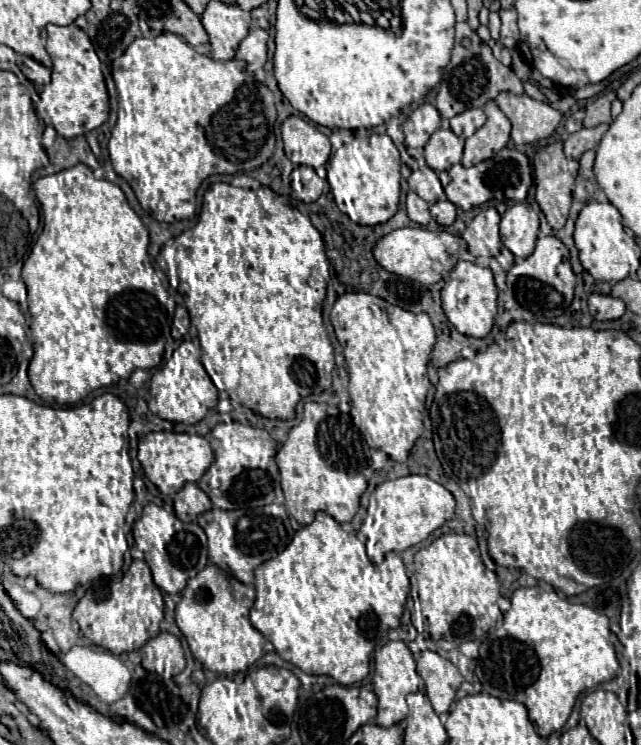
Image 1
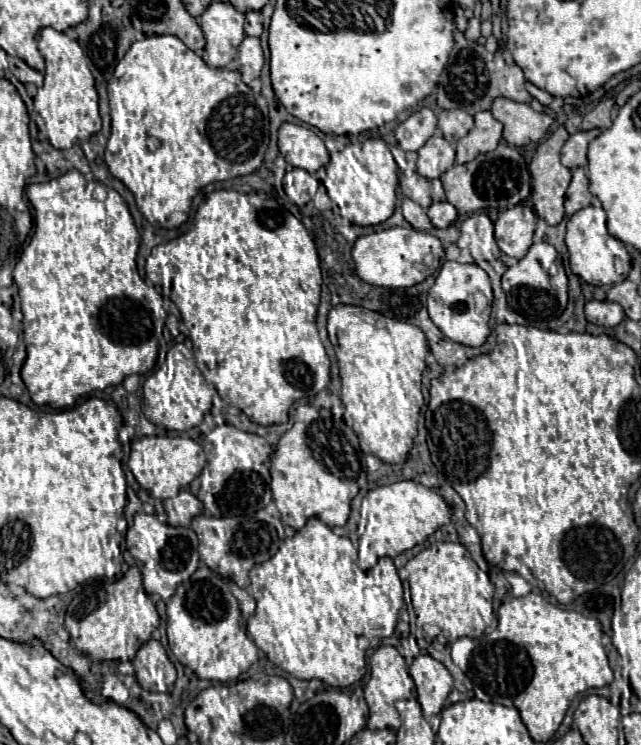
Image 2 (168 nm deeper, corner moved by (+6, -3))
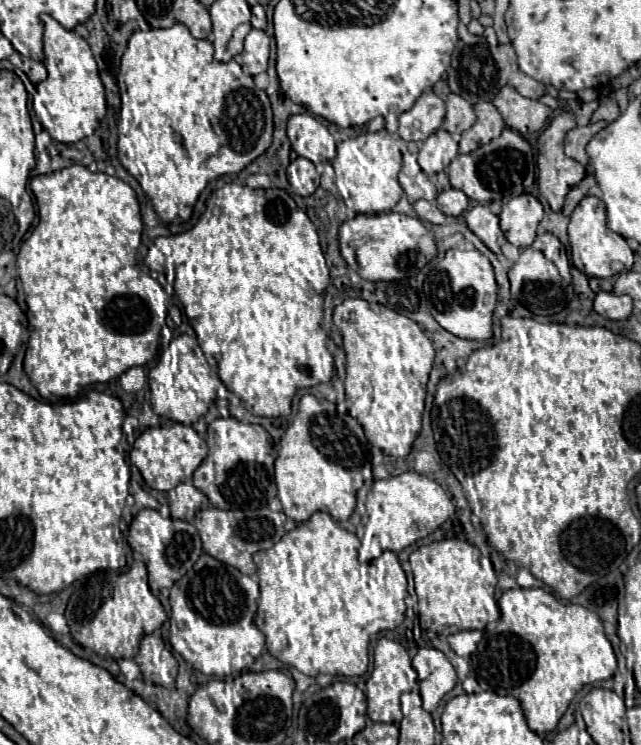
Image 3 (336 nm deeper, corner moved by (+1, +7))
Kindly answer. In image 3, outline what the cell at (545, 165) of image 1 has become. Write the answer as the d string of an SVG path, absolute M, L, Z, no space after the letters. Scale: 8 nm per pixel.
M561 112L561 114L557 114L557 116L547 124L547 128L545 128L545 130L541 132L541 136L537 138L537 150L539 150L539 156L537 156L537 168L539 168L537 184L539 184L541 196L549 202L549 206L551 206L553 212L561 212L563 200L565 200L567 192L569 192L573 186L577 186L577 184L585 178L585 174L587 174L587 170L585 170L579 162L575 162L573 158L567 158L567 156L563 154L565 134L567 134L571 128L575 128L575 126L577 126L577 124L575 124L573 112Z

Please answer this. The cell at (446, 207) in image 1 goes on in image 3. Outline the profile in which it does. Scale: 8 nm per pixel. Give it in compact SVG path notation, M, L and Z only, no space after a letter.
M455 188L441 192L435 202L439 204L439 210L443 210L443 214L447 214L449 218L461 216L469 208L469 198L465 196L465 192L455 190Z

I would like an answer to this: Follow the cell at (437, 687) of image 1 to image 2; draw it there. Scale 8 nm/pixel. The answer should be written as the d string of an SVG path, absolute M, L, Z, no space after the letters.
M418 656L410 666L410 676L416 682L418 702L424 710L424 718L430 720L432 716L440 715L442 722L442 710L448 707L445 705L446 698L454 686L452 674L432 656Z

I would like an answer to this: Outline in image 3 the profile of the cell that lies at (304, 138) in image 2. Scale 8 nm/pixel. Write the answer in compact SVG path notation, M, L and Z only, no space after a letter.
M306 112L292 115L287 124L287 136L291 140L291 148L311 160L313 164L327 162L335 158L335 140L329 134L327 126L323 126L317 118Z

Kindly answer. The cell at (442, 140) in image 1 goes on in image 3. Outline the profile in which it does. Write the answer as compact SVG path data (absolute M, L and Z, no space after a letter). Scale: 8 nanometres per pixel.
M439 128L423 142L417 154L417 162L425 174L437 174L445 170L457 154L459 154L457 142L451 138L447 130Z

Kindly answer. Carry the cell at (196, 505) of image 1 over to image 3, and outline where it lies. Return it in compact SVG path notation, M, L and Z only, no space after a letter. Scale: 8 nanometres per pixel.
M179 484L177 488L173 488L167 494L169 500L169 508L171 508L171 516L185 520L185 522L193 522L195 512L201 508L209 506L209 500L203 492L199 492L193 484Z

